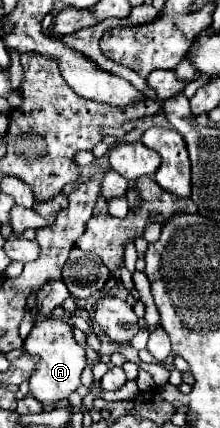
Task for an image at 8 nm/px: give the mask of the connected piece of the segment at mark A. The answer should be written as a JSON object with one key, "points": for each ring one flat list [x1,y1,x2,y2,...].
{"points":[[49,318,49,320,37,322,29,338,25,340,23,348,27,354,39,356,39,366,35,368,35,374,29,378,29,388,31,388,31,396,39,400,45,412,49,412,51,408,57,408,59,400,69,398,69,394,81,386,81,372,87,366,85,348,75,342,71,326,65,324,63,320]]}

